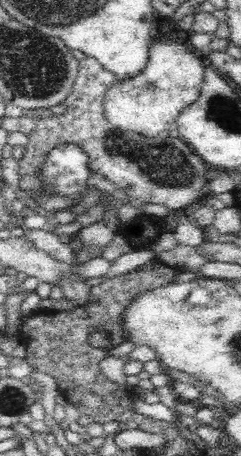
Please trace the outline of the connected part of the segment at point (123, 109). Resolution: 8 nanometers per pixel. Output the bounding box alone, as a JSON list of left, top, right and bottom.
[102,38,204,139]

